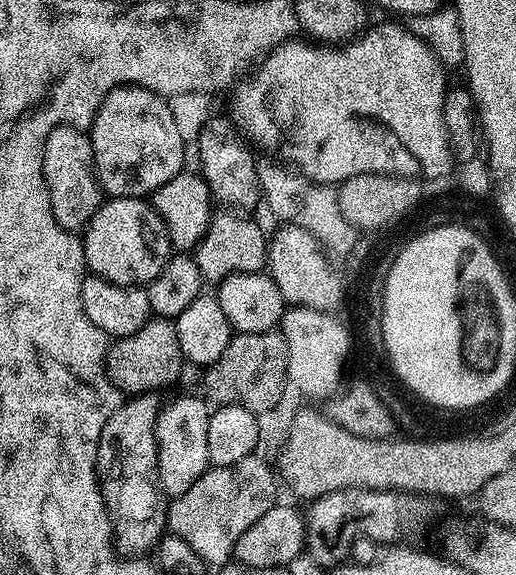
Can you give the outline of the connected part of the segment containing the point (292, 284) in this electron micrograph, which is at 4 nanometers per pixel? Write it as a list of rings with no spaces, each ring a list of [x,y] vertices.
[[[281,224],[268,241],[266,269],[274,279],[278,291],[282,291],[289,306],[301,305],[314,311],[332,313],[344,301],[344,273],[339,269],[327,249],[302,227]]]

